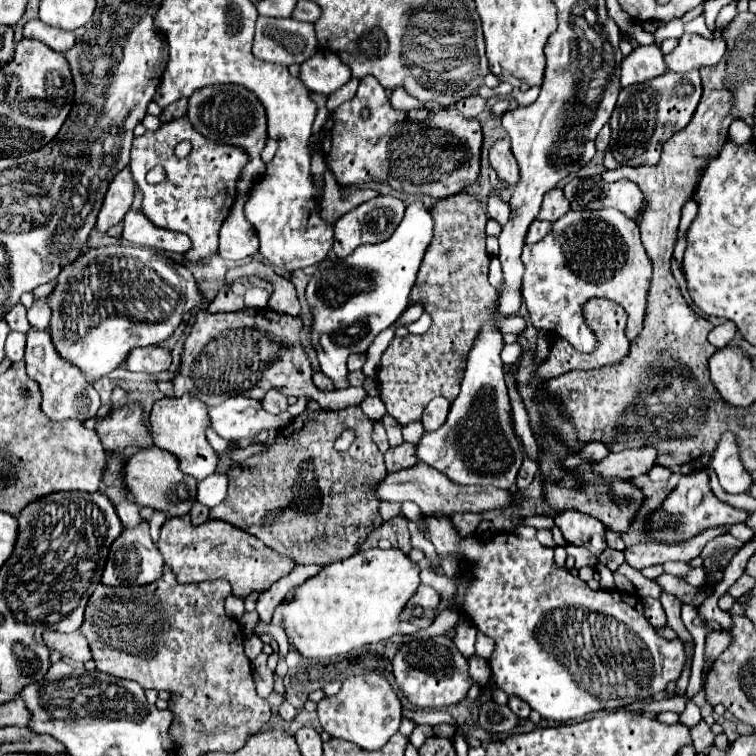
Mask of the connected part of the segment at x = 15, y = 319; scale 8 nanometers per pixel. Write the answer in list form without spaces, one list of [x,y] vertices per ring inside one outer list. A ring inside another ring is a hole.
[[[17,303],[17,305],[5,315],[5,321],[9,323],[9,327],[11,327],[13,331],[21,331],[21,333],[27,333],[27,329],[31,327],[29,321],[27,321],[27,309],[25,309],[21,303]]]

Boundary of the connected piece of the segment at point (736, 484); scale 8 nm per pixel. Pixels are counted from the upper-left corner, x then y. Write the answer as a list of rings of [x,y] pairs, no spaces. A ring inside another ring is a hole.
[[[725,431],[717,443],[717,451],[713,453],[711,467],[719,477],[721,487],[727,493],[745,493],[751,485],[751,475],[745,471],[739,459],[737,437],[731,431]]]

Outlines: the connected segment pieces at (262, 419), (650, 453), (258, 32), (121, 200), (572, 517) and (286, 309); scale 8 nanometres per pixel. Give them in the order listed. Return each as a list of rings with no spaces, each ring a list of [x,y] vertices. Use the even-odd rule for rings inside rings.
[[[231,397],[225,403],[209,409],[213,429],[229,441],[239,439],[255,439],[261,431],[281,431],[291,421],[293,415],[289,411],[283,411],[279,415],[267,413],[259,399],[251,397]]]
[[[651,445],[641,449],[627,449],[623,453],[611,453],[603,461],[597,461],[593,465],[595,473],[601,473],[605,477],[639,477],[643,473],[649,473],[649,469],[655,465],[657,449]]]
[[[259,15],[253,41],[253,55],[257,59],[289,67],[307,61],[317,49],[313,23]]]
[[[125,167],[109,185],[109,191],[105,195],[103,207],[97,217],[97,225],[95,225],[97,231],[105,233],[125,217],[125,213],[131,209],[133,203],[133,189],[135,189],[135,181],[131,177],[131,171]]]
[[[565,511],[555,517],[555,525],[561,529],[563,537],[571,545],[587,547],[595,555],[603,553],[607,543],[605,543],[605,525],[599,519],[593,519],[585,513],[577,511]]]
[[[273,283],[273,287],[275,287],[275,291],[271,295],[269,309],[277,311],[277,313],[287,313],[287,315],[299,315],[301,303],[297,299],[295,287],[289,285],[289,289],[283,289],[281,283]]]

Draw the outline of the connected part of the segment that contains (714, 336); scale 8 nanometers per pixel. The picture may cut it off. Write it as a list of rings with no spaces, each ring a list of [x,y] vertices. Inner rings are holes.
[[[725,321],[721,325],[717,325],[711,333],[709,333],[709,341],[715,345],[715,347],[727,347],[731,343],[731,339],[735,337],[737,333],[737,327],[733,321]]]

